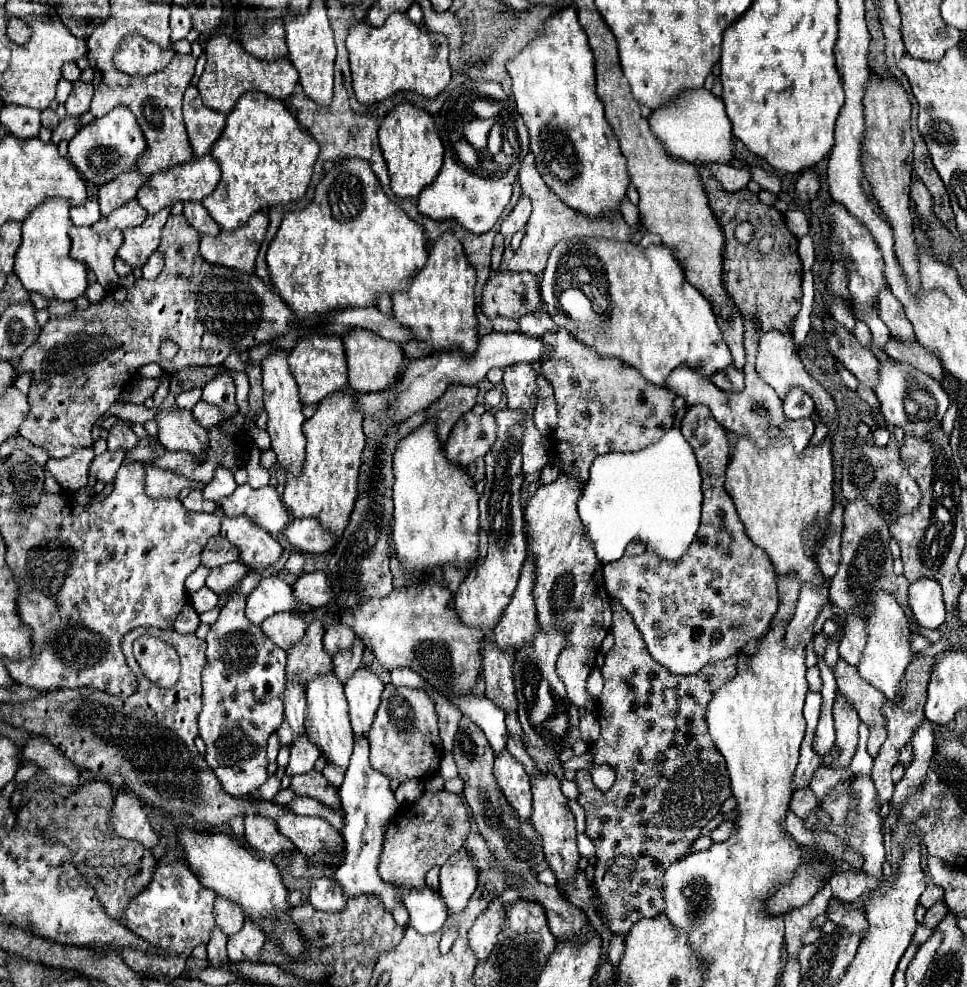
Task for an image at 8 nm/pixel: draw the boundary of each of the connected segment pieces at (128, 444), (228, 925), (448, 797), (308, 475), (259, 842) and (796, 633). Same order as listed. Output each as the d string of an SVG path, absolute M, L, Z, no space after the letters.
M118 420L114 424L114 428L110 428L110 436L108 436L108 450L132 450L136 448L140 442L140 438L132 432L132 426L126 420Z
M218 898L214 904L214 918L216 918L216 926L222 928L226 936L234 936L236 932L242 930L244 924L244 912L234 902L222 898Z
M440 790L436 794L426 792L412 806L414 812L400 812L384 834L382 854L378 862L378 872L384 882L406 886L406 888L424 888L426 872L434 866L442 866L454 852L464 846L466 834L470 832L470 820L462 796Z
M334 392L326 396L316 414L304 422L306 444L306 462L300 476L290 476L284 486L284 504L294 518L316 518L322 528L342 538L342 532L350 520L358 496L358 474L360 474L360 456L364 450L364 416L356 408L356 392Z
M250 814L244 818L244 826L246 826L244 836L252 850L258 850L268 856L296 852L294 844L290 844L290 840L286 840L286 836L282 836L268 818L260 814Z
M824 580L822 584L802 584L794 618L790 620L788 630L786 630L786 638L784 638L786 646L792 648L796 644L802 644L802 646L810 644L814 636L812 626L822 606L828 600L828 590L830 590L828 580Z

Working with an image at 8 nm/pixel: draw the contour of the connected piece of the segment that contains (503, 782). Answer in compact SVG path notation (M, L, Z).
M504 750L494 760L494 778L514 812L522 820L528 820L532 810L532 790L530 776L522 768L522 764L510 752Z

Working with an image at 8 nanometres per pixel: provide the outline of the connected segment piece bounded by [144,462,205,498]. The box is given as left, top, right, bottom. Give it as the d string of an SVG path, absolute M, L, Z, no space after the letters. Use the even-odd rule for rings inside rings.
M144 464L146 468L146 494L150 498L178 498L178 494L184 488L203 489L205 485L202 482L186 480L174 472L156 468L154 464Z

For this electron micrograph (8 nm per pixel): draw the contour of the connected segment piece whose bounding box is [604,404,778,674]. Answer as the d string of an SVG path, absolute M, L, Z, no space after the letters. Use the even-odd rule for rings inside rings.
M702 404L688 408L680 430L692 446L696 458L700 458L704 508L698 536L694 538L688 554L676 566L660 560L656 554L650 552L644 552L640 556L622 556L620 560L606 564L604 584L608 594L620 600L622 606L634 616L634 624L640 630L650 656L674 674L694 674L710 662L738 654L750 640L758 640L760 636L764 636L778 610L778 590L776 572L770 564L770 558L746 536L742 522L738 520L734 502L724 490L724 472L730 462L730 444L726 438L726 430Z

